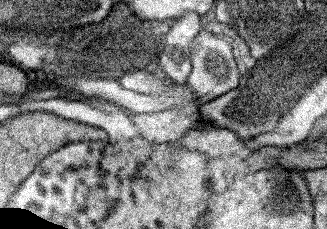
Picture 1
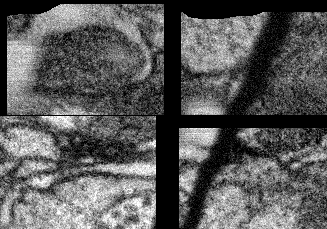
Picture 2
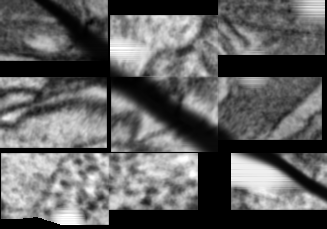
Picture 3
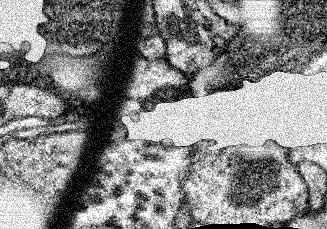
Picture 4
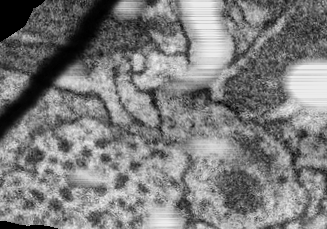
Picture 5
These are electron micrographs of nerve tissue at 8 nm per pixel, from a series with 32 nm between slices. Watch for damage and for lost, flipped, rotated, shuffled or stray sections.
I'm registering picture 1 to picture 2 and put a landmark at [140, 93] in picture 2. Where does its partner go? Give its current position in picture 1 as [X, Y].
[84, 35]

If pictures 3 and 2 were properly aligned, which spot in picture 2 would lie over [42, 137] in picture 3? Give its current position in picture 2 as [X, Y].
[81, 197]

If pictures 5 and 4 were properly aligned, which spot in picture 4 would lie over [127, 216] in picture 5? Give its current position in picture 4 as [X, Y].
[130, 225]

